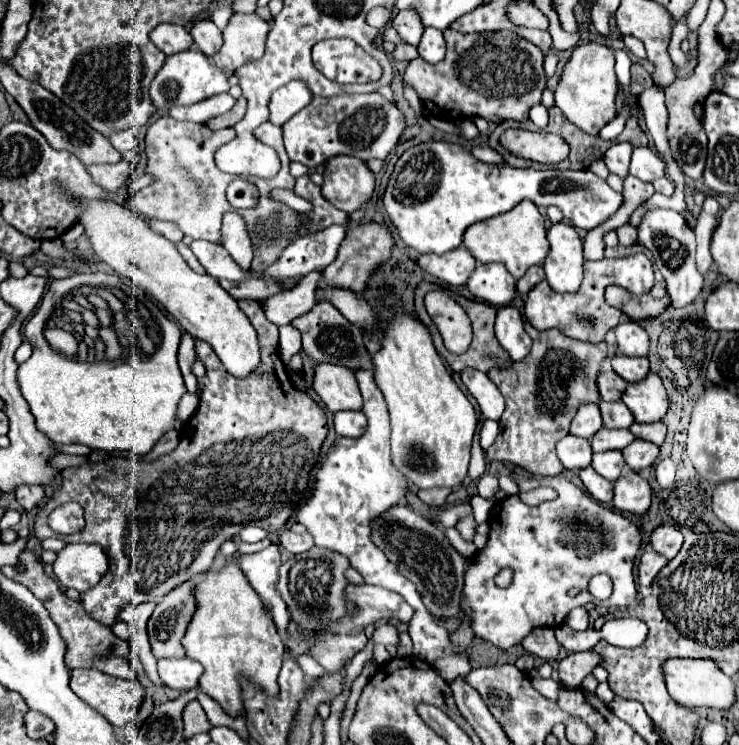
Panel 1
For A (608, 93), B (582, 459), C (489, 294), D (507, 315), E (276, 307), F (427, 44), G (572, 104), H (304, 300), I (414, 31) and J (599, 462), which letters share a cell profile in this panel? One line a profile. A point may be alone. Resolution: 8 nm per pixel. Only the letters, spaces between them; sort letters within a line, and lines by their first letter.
A G
B
C
D
E H
F
I
J

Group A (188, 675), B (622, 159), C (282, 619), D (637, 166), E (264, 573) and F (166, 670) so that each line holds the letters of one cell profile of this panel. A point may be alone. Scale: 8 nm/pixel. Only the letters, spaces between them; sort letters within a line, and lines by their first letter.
A F
B
C E
D

